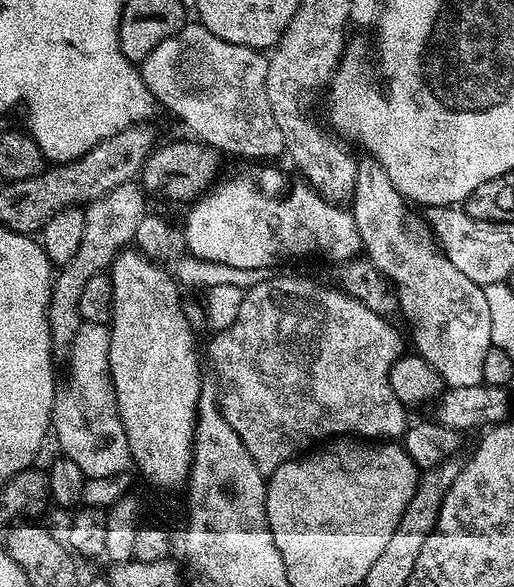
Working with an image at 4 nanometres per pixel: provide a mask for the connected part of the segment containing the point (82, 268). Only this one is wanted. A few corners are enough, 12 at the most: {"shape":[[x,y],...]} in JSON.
{"shape":[[139,183],[83,209],[82,242],[55,273],[48,325],[56,350],[82,327],[78,301],[111,269],[146,215]]}

